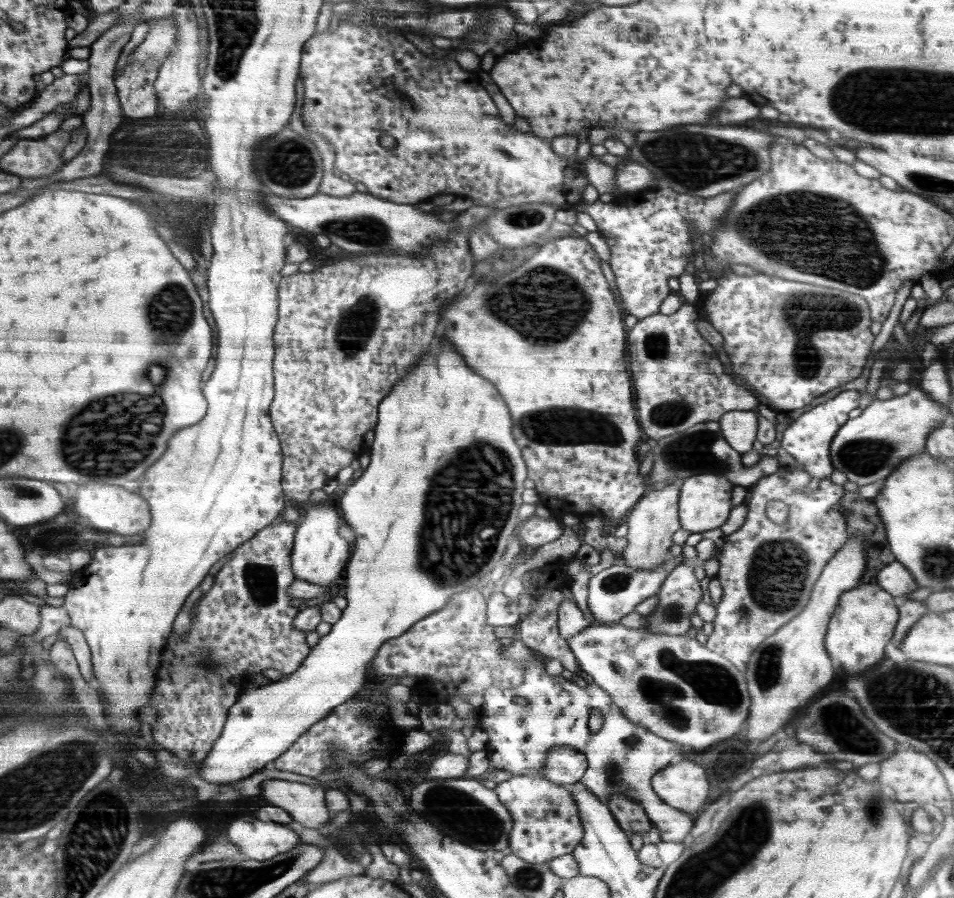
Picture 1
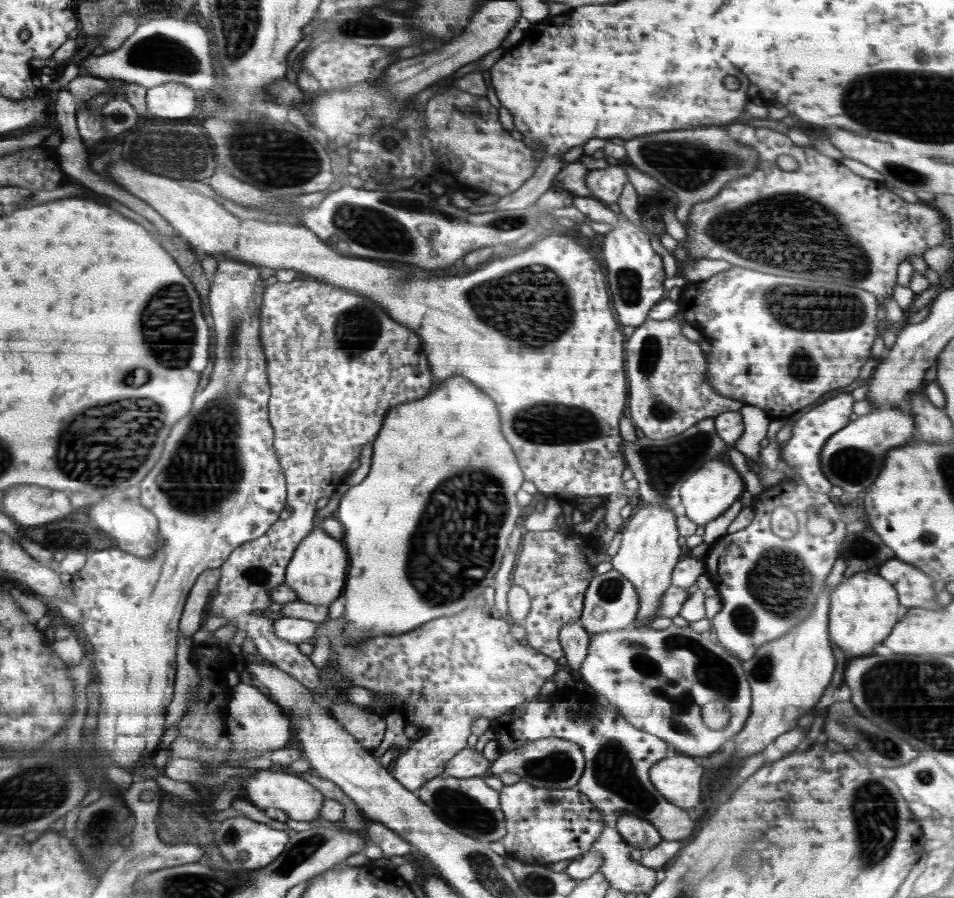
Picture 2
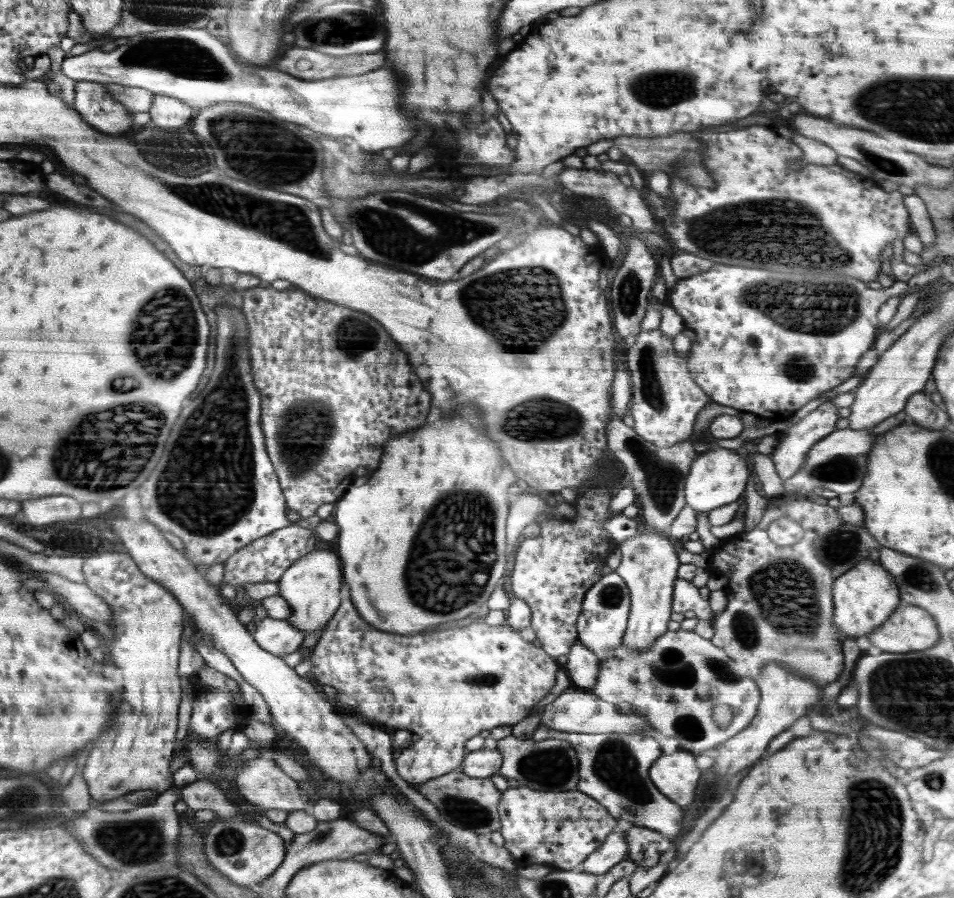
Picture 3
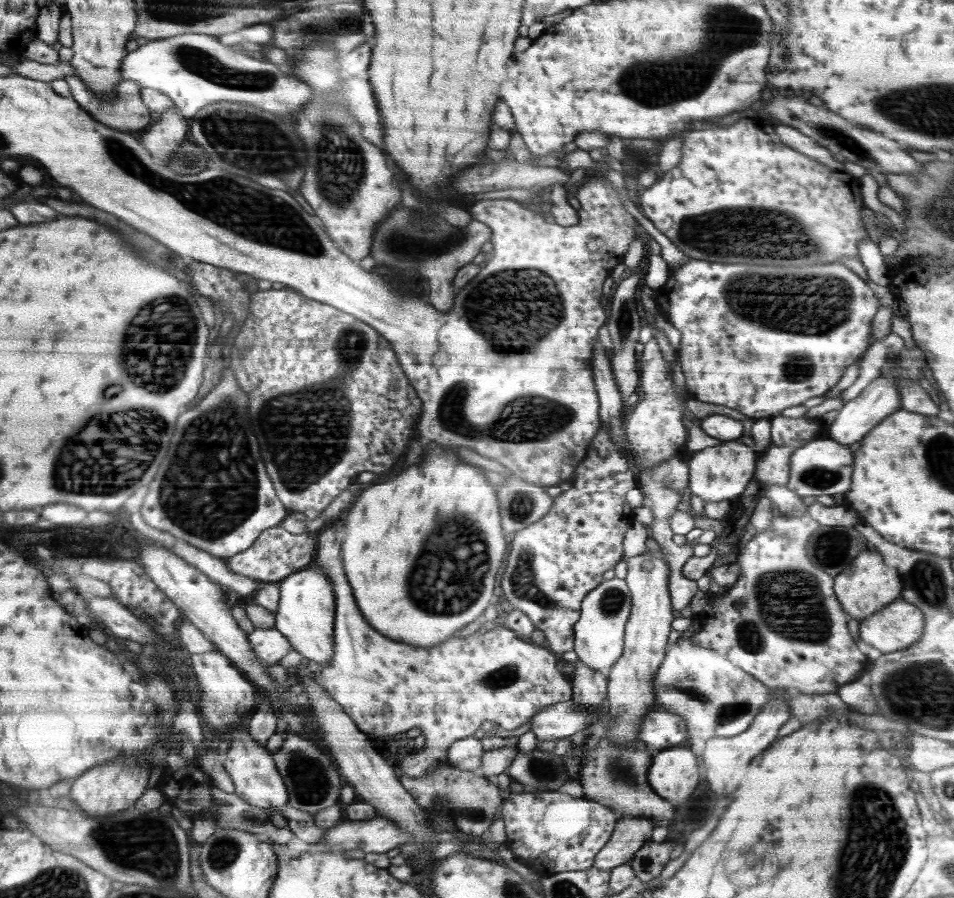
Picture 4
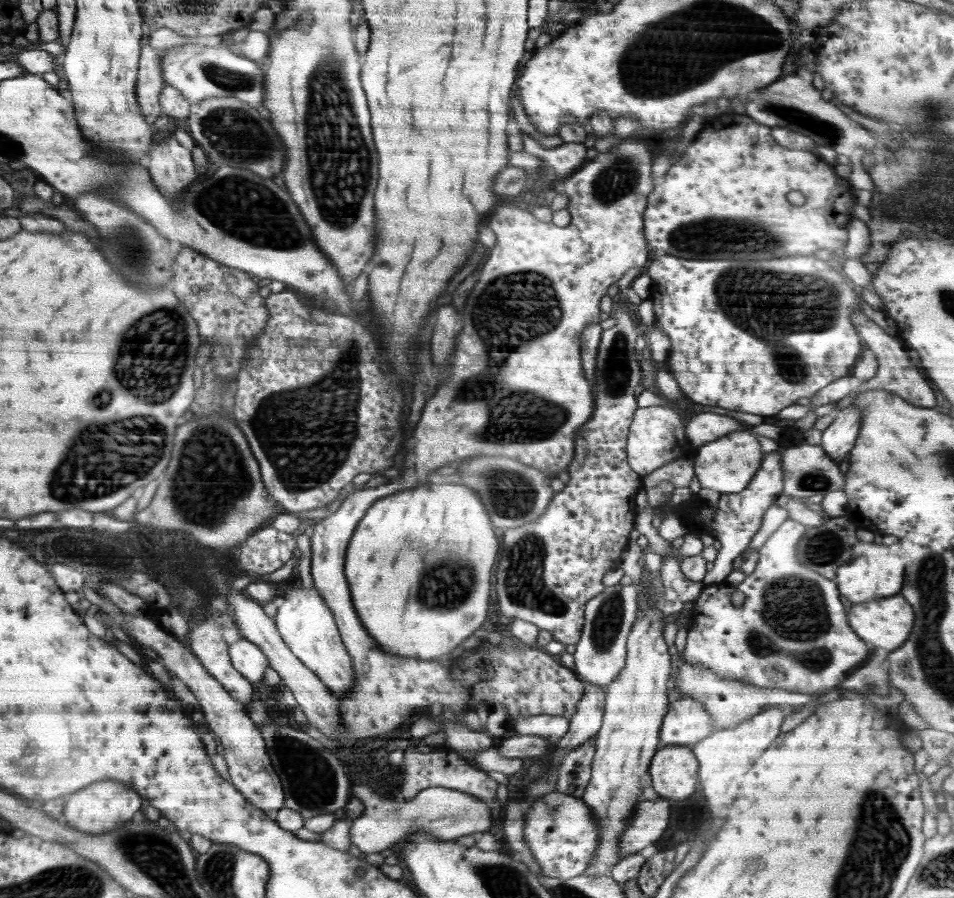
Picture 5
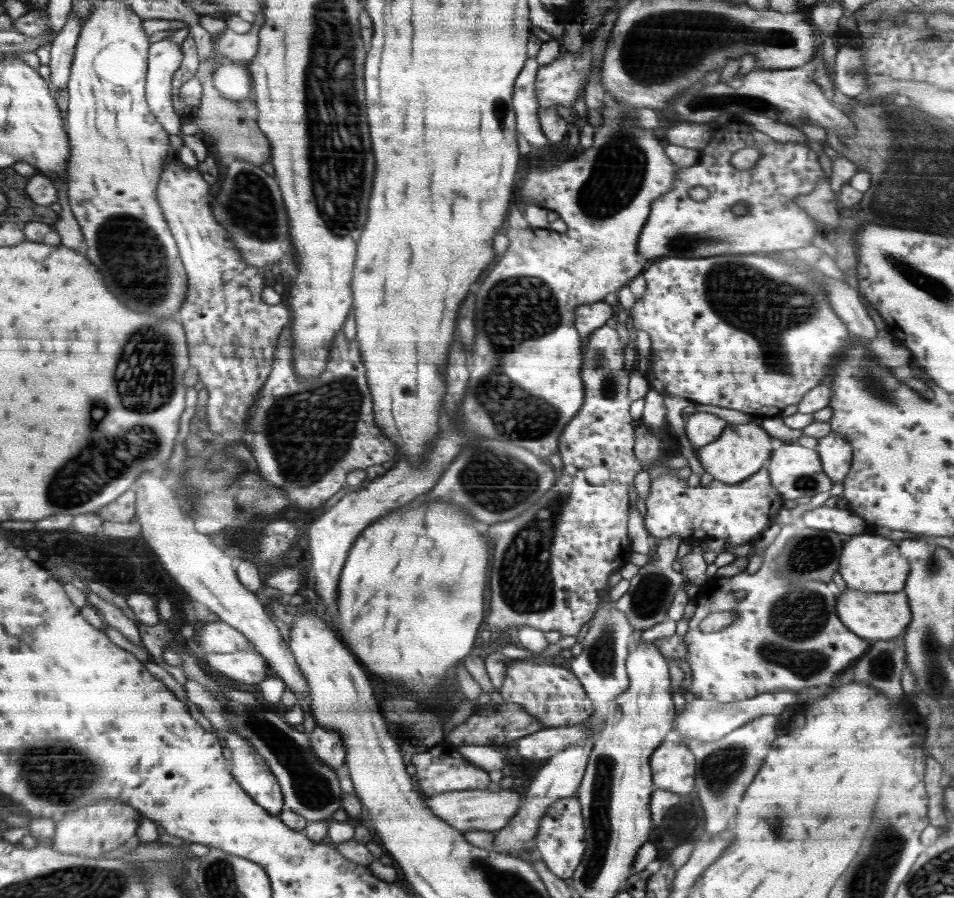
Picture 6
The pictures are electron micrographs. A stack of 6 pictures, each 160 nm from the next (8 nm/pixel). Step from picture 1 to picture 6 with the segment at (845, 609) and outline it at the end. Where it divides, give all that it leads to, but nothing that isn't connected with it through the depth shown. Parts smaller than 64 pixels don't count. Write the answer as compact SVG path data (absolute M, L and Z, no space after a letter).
M876 534L853 535L843 546L844 552L839 558L839 569L846 588L867 593L895 593L904 591L908 578L908 564L900 558L898 545L884 536Z

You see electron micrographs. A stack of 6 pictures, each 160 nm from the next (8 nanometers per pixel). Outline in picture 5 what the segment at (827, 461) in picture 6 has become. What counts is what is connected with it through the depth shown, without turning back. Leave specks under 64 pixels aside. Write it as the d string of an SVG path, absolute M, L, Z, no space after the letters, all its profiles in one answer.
M849 405L837 414L826 430L822 431L820 447L824 448L836 463L842 462L854 449L862 428L862 416L863 410Z

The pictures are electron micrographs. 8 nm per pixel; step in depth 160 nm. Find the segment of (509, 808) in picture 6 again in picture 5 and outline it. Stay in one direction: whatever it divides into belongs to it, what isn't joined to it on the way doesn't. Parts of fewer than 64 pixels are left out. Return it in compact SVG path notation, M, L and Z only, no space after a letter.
M352 786L352 796L365 804L367 811L354 819L349 835L351 844L362 853L377 854L392 848L398 842L407 841L416 833L428 833L431 837L452 841L477 832L493 831L492 808L489 803L456 790L433 787L426 789L412 800L382 798L370 786Z

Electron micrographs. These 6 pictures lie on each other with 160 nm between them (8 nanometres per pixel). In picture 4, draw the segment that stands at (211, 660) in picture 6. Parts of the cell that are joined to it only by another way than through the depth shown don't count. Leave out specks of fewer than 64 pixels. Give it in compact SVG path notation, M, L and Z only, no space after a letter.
M275 626L255 628L251 633L250 643L254 647L255 657L264 666L277 664L292 649L286 637Z

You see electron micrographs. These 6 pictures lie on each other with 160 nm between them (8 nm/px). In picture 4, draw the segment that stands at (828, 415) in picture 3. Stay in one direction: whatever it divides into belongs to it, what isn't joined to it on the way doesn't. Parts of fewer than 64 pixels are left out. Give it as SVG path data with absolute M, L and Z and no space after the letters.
M780 416L771 421L771 445L762 454L755 479L762 486L784 486L789 481L790 455L816 438L820 424L811 417L786 418Z

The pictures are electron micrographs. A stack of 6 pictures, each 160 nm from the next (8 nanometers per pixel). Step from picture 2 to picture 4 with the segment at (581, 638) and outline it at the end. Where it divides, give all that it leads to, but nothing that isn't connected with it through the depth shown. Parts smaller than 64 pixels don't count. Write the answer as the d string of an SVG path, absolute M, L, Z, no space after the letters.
M576 662L576 670L570 670L572 674L572 686L575 689L575 706L579 708L601 707L605 698L607 698L607 675L600 670L592 670L583 662Z

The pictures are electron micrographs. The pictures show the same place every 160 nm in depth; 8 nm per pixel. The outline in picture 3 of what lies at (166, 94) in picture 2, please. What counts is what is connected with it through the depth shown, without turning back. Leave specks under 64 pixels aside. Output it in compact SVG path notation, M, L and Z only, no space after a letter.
M156 95L148 114L156 128L180 128L189 124L197 111L171 96Z

